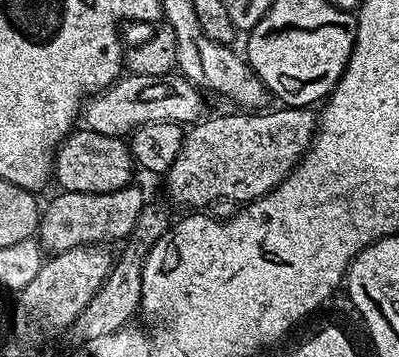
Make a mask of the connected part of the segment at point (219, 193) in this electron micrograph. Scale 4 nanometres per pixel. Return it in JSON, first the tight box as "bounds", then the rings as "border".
{"bounds":[163,106,317,209],"border":[[[284,106],[272,111],[234,111],[231,115],[208,116],[194,124],[186,132],[171,169],[163,176],[170,197],[179,206],[189,207],[185,209],[209,209],[212,203],[220,199],[234,199],[237,205],[248,205],[254,199],[261,199],[269,191],[274,191],[301,162],[313,143],[317,131],[317,115],[312,108],[303,107]]]}

